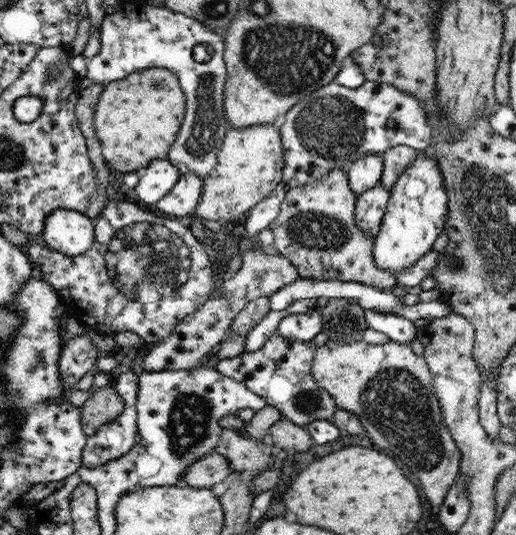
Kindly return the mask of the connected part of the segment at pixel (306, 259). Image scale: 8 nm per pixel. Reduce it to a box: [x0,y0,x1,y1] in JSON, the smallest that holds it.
[268,168,397,290]

